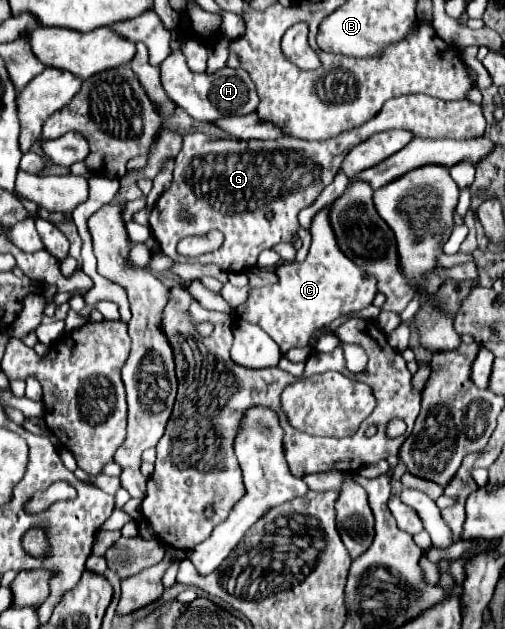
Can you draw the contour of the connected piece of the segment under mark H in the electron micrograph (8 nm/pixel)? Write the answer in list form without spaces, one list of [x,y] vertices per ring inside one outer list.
[[[182,50],[172,52],[162,64],[160,64],[160,80],[162,86],[168,94],[170,100],[174,100],[178,106],[182,106],[192,118],[200,120],[200,122],[212,122],[216,118],[222,116],[230,116],[230,114],[250,114],[256,110],[258,106],[258,94],[256,88],[250,80],[250,76],[246,74],[246,70],[238,68],[222,68],[216,74],[192,74],[190,68],[186,66],[186,58],[182,54]]]

